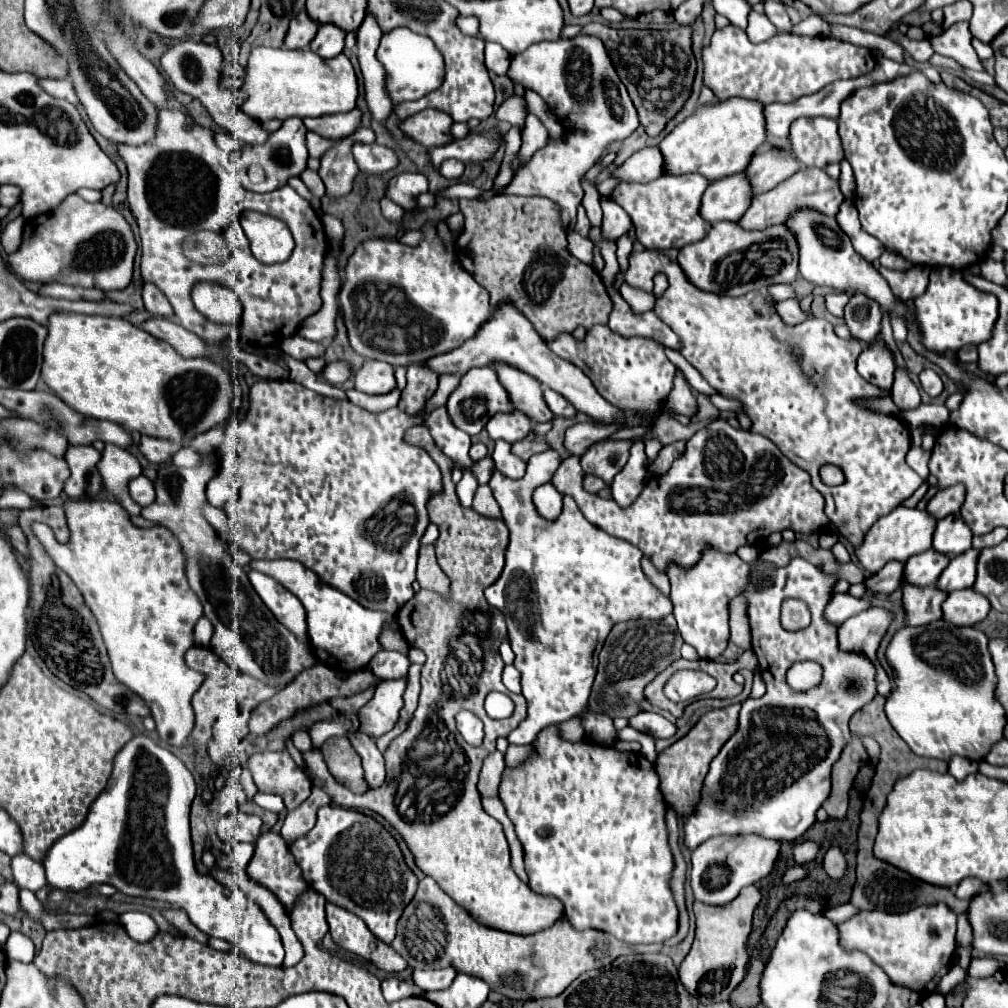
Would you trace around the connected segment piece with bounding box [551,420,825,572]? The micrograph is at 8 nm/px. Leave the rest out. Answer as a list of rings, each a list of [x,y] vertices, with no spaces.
[[[715,420],[701,428],[687,442],[685,454],[673,462],[669,472],[661,478],[651,478],[639,498],[625,510],[615,500],[603,500],[585,492],[584,477],[580,457],[569,456],[551,482],[559,492],[575,498],[591,524],[641,548],[661,572],[665,572],[669,562],[685,568],[693,566],[707,542],[721,552],[735,552],[743,544],[755,544],[759,536],[785,528],[809,534],[821,530],[825,522],[825,502],[813,488],[811,476],[785,458],[769,438],[737,430],[725,420]]]

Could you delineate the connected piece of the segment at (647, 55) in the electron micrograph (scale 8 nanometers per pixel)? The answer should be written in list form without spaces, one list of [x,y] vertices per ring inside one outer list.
[[[593,22],[585,24],[581,34],[601,38],[621,82],[625,84],[637,108],[641,126],[649,136],[657,136],[691,96],[697,70],[697,60],[691,50],[693,30],[689,26],[675,30],[615,30]]]

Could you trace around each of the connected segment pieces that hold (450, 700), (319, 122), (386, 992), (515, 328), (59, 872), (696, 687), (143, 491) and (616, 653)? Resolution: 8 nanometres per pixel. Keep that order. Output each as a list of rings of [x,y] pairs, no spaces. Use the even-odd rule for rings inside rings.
[[[415,426],[405,434],[407,442],[413,442],[415,446],[425,446],[433,460],[441,466],[443,472],[443,482],[445,490],[443,494],[437,494],[437,498],[429,500],[429,516],[431,522],[439,526],[439,540],[435,544],[437,552],[437,564],[439,568],[451,578],[451,600],[443,600],[439,594],[431,594],[427,590],[417,592],[399,612],[399,626],[403,630],[403,636],[407,642],[427,654],[427,662],[421,672],[421,696],[419,696],[419,706],[415,710],[413,720],[409,722],[409,728],[405,734],[401,734],[385,752],[385,766],[387,766],[387,778],[379,788],[369,790],[367,794],[353,794],[341,784],[333,782],[325,760],[321,756],[313,756],[313,752],[303,754],[305,768],[309,770],[313,786],[321,786],[329,796],[333,798],[335,804],[347,806],[347,808],[367,808],[377,814],[383,814],[405,838],[409,844],[417,866],[433,876],[437,884],[459,904],[469,910],[479,922],[485,922],[485,926],[497,926],[499,930],[513,932],[513,934],[531,934],[531,932],[541,932],[553,922],[557,922],[563,916],[563,902],[553,896],[543,896],[537,894],[529,888],[529,884],[521,882],[519,876],[513,872],[511,862],[509,862],[509,846],[503,834],[501,824],[491,818],[483,806],[481,806],[481,796],[477,790],[477,780],[479,780],[479,770],[483,764],[483,758],[491,752],[495,752],[495,738],[497,736],[507,736],[511,730],[517,728],[517,722],[521,722],[521,714],[525,714],[525,698],[523,694],[513,694],[509,692],[503,682],[501,682],[501,672],[505,664],[501,662],[499,656],[499,644],[507,638],[507,626],[503,620],[503,614],[489,606],[485,602],[483,590],[491,586],[503,572],[505,564],[505,548],[509,544],[509,530],[501,518],[487,518],[473,508],[461,506],[455,484],[451,480],[451,470],[453,470],[453,460],[447,458],[437,444],[433,442],[429,428],[427,426]],[[499,690],[503,694],[513,694],[515,702],[515,712],[505,718],[505,720],[491,720],[485,714],[483,700],[489,692]],[[461,710],[473,710],[475,716],[481,716],[485,738],[481,746],[469,746],[461,734],[455,728],[455,714]]]
[[[355,108],[345,114],[305,118],[303,122],[307,130],[317,130],[317,134],[325,134],[325,138],[343,138],[343,136],[351,136],[361,126],[361,116],[363,112]]]
[[[391,976],[391,978],[383,980],[383,996],[387,1002],[395,1002],[395,1000],[401,1000],[407,996],[423,996],[423,990],[415,984],[405,982],[399,976]]]
[[[503,300],[499,306],[495,306],[491,312],[491,318],[487,322],[483,322],[479,326],[479,330],[473,334],[473,338],[469,338],[463,346],[459,346],[457,350],[453,350],[449,354],[431,358],[431,360],[427,360],[427,364],[433,366],[433,370],[437,370],[437,374],[443,374],[445,370],[465,374],[469,368],[489,366],[489,362],[493,362],[493,358],[501,358],[501,362],[511,362],[511,366],[517,366],[519,370],[533,374],[541,384],[559,392],[561,396],[565,396],[577,410],[585,412],[589,418],[593,418],[597,422],[605,422],[605,424],[623,422],[623,412],[613,408],[609,402],[605,402],[605,398],[601,398],[601,394],[595,390],[593,382],[583,374],[581,368],[573,366],[571,362],[565,362],[557,354],[553,354],[549,350],[547,342],[537,334],[533,324],[521,314],[521,310],[511,300],[507,300],[507,302]]]
[[[137,734],[129,740],[123,750],[115,756],[113,774],[107,782],[107,788],[99,794],[99,798],[91,804],[89,816],[75,832],[59,838],[45,854],[43,864],[47,872],[47,882],[61,890],[87,890],[97,884],[113,884],[119,892],[127,896],[141,896],[163,900],[183,908],[189,920],[207,936],[229,940],[245,958],[267,964],[281,966],[283,964],[283,944],[275,926],[269,922],[265,912],[247,898],[241,888],[229,890],[219,884],[209,874],[199,874],[193,860],[193,844],[189,834],[189,808],[195,798],[195,780],[193,774],[185,768],[185,764],[171,754],[167,748],[159,746],[145,734]]]
[[[681,670],[677,672],[665,686],[665,694],[673,702],[691,700],[701,694],[707,694],[713,690],[715,680],[705,674],[705,672],[691,672],[691,670]]]
[[[137,476],[129,482],[129,494],[135,502],[139,502],[141,506],[149,506],[155,500],[155,488],[153,482],[147,476]]]
[[[667,616],[657,622],[655,620],[629,620],[629,622],[621,622],[613,626],[599,654],[599,668],[597,668],[595,684],[593,684],[591,698],[589,698],[591,708],[605,712],[611,718],[625,716],[631,708],[637,710],[633,714],[649,710],[661,716],[665,714],[671,722],[675,722],[673,714],[649,704],[643,696],[643,690],[657,674],[661,674],[667,666],[671,666],[671,662],[681,658],[681,646],[683,646],[683,638],[679,636],[673,616]]]

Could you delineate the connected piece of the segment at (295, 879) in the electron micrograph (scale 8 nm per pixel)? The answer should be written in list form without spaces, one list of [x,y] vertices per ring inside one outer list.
[[[271,830],[257,838],[255,854],[247,866],[247,872],[253,880],[273,890],[287,910],[297,900],[297,894],[307,888],[287,842]]]

